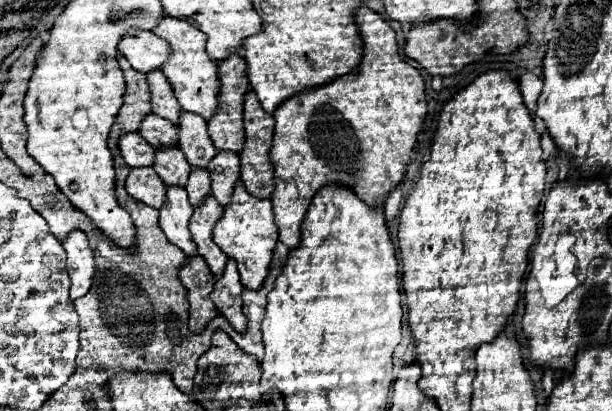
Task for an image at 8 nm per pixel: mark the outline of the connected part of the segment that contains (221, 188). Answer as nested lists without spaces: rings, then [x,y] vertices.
[[[221,150],[211,162],[209,162],[209,174],[211,174],[211,192],[215,200],[225,208],[229,204],[229,196],[233,194],[233,184],[239,180],[239,156],[235,152]]]

